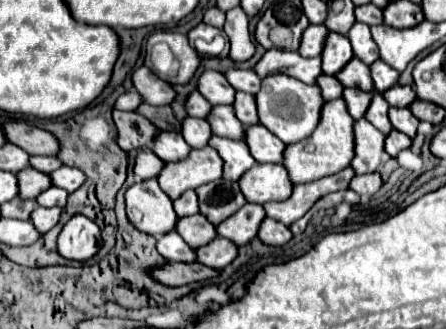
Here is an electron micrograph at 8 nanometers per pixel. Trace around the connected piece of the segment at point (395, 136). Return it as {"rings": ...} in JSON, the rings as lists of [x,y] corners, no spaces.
{"rings":[[[393,129],[393,131],[385,137],[385,151],[387,151],[391,157],[395,157],[401,149],[407,149],[407,147],[411,147],[411,139],[409,139],[405,133],[397,131],[397,129]]]}

